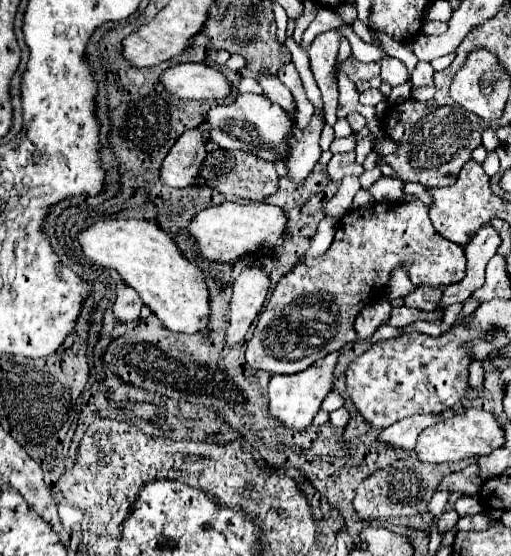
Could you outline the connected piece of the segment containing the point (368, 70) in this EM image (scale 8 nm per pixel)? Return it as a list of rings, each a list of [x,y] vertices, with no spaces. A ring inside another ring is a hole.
[[[351,56],[351,58],[345,60],[343,70],[347,72],[347,76],[349,76],[353,82],[359,82],[359,80],[371,80],[373,76],[379,76],[379,62],[363,64],[363,62],[357,62],[357,60]]]

